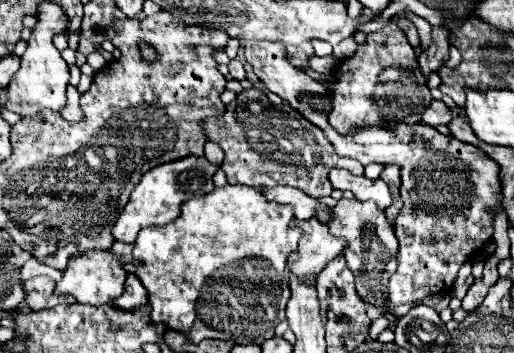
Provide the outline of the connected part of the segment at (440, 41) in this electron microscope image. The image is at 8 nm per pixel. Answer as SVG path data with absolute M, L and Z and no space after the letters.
M433 26L433 42L417 58L421 74L429 78L431 72L437 72L445 64L445 58L449 58L449 32L441 30L441 26Z

